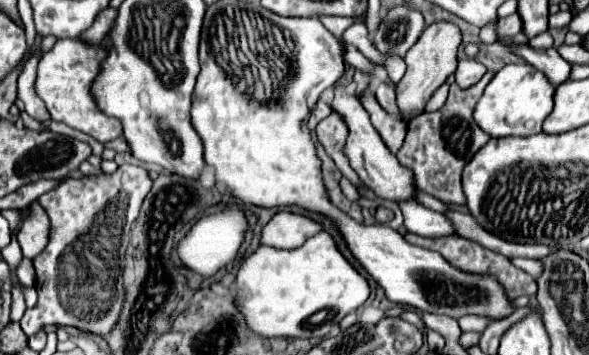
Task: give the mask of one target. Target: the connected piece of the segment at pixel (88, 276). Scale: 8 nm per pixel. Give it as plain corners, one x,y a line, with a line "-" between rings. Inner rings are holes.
124,164
114,174
66,178
58,190
38,198
50,218
50,236
46,248
34,258
38,304
20,320
26,336
48,324
74,326
102,338
110,334
126,296
122,266
130,228
150,186
152,178
144,168

